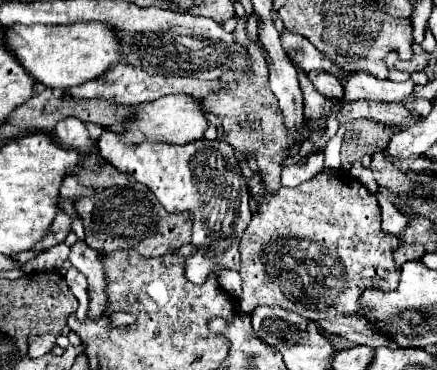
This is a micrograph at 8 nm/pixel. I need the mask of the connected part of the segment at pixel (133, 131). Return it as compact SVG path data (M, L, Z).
M186 94L158 98L156 102L144 104L142 110L138 110L138 114L134 116L134 122L126 126L126 132L122 134L122 138L126 138L126 142L142 142L142 138L150 138L150 140L186 144L186 142L204 138L204 132L208 130L206 116L208 114L202 110L202 102L198 98L192 98Z

